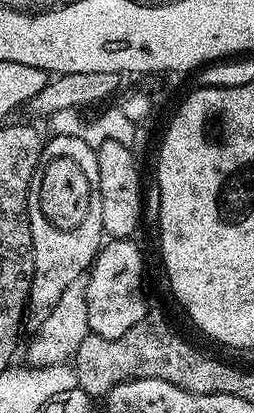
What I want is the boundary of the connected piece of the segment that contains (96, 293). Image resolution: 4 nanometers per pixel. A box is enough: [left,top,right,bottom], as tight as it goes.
[85,238,147,338]

